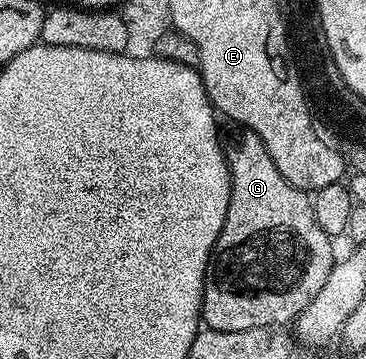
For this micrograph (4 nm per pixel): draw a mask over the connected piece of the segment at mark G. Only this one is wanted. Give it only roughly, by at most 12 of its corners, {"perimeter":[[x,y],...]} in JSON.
{"perimeter":[[259,133],[223,139],[231,201],[201,322],[292,324],[334,240]]}

